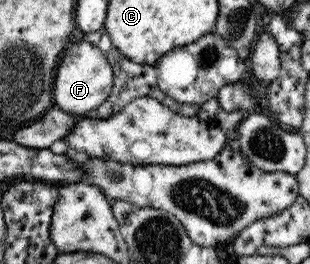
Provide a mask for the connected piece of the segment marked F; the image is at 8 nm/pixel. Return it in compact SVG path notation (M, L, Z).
M82 39L76 44L70 44L64 52L64 58L57 66L52 96L54 96L53 104L58 106L54 108L70 112L71 115L93 115L102 102L110 96L114 84L112 65L106 55L91 42Z

